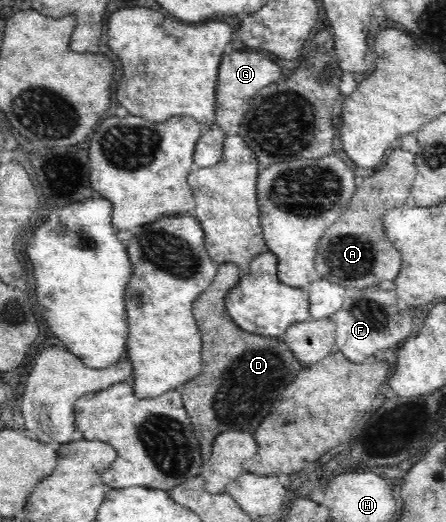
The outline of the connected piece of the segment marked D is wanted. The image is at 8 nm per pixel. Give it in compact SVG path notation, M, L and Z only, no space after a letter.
M225 262L217 265L215 277L210 286L194 302L193 315L198 323L202 336L202 370L195 379L190 379L180 388L181 397L193 426L193 433L199 440L201 456L204 461L211 458L216 432L224 430L240 430L252 434L260 420L270 412L272 404L278 400L278 396L284 392L284 388L294 380L294 376L300 372L300 362L294 358L292 351L276 338L262 337L256 334L244 332L236 325L225 308L225 300L228 291L240 280L239 268L233 262Z

